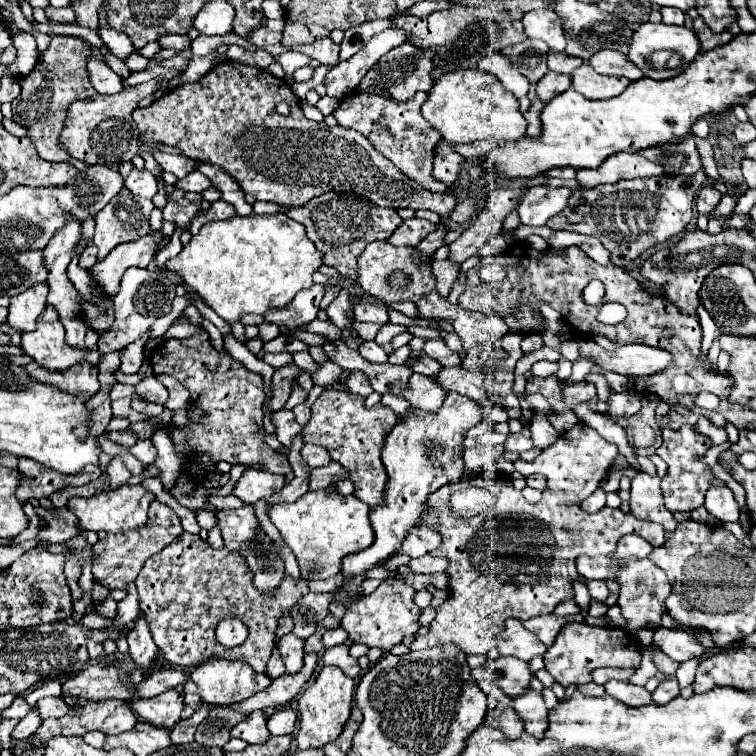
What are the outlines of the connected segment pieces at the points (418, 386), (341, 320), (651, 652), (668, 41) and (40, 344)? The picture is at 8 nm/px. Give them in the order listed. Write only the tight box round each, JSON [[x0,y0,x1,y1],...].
[[403,374,445,412],[326,290,352,330],[629,644,661,686],[627,22,701,78],[21,306,101,372]]

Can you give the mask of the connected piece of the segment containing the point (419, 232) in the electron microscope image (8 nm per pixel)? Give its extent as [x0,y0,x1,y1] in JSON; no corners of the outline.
[387,218,437,246]

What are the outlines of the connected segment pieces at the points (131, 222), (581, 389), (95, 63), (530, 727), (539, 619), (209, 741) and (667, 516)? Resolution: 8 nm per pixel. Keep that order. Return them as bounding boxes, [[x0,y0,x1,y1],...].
[[93,190,155,260],[563,382,595,410],[87,54,123,94],[513,690,547,738],[525,614,571,646],[195,708,245,748],[631,472,677,532]]

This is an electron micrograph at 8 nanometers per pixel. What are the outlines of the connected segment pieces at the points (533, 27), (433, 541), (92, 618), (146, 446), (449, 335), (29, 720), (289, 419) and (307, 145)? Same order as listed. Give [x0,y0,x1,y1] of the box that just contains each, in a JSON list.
[[523,8,565,52],[399,512,441,558],[79,612,111,630],[130,439,155,466],[437,328,463,355],[13,706,41,738],[271,408,301,446],[133,60,457,218]]

